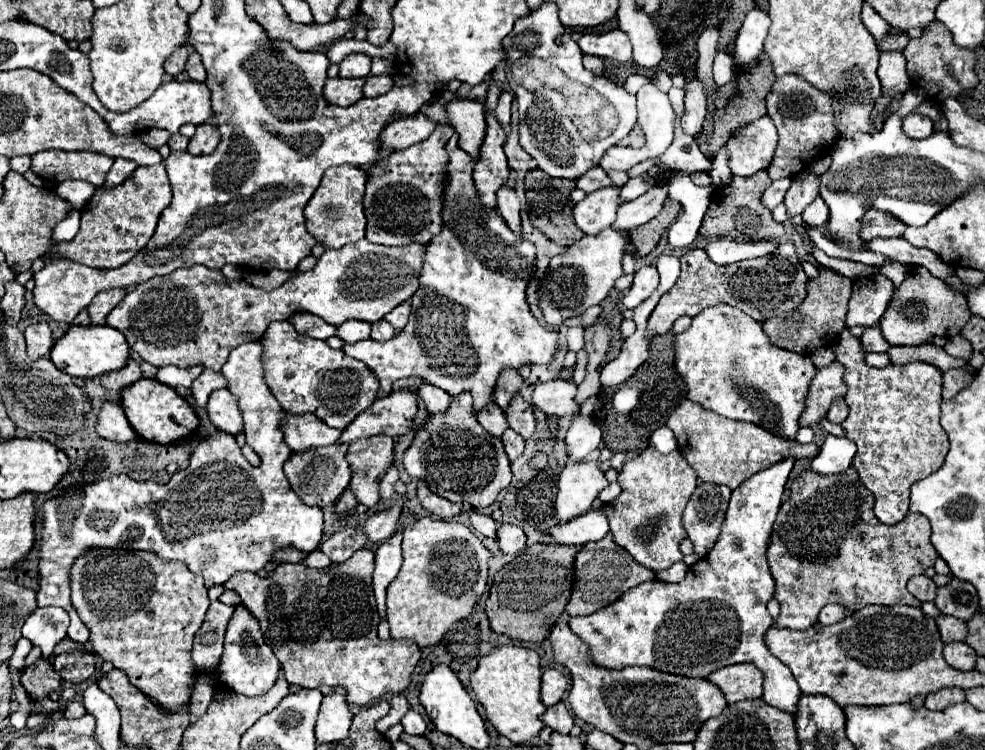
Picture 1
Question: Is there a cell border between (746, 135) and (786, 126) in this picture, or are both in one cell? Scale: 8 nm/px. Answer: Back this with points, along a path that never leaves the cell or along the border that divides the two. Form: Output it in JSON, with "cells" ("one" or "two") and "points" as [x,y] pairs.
{"cells":"two","points":[[766,115],[771,118],[778,132],[778,144],[767,169]]}

